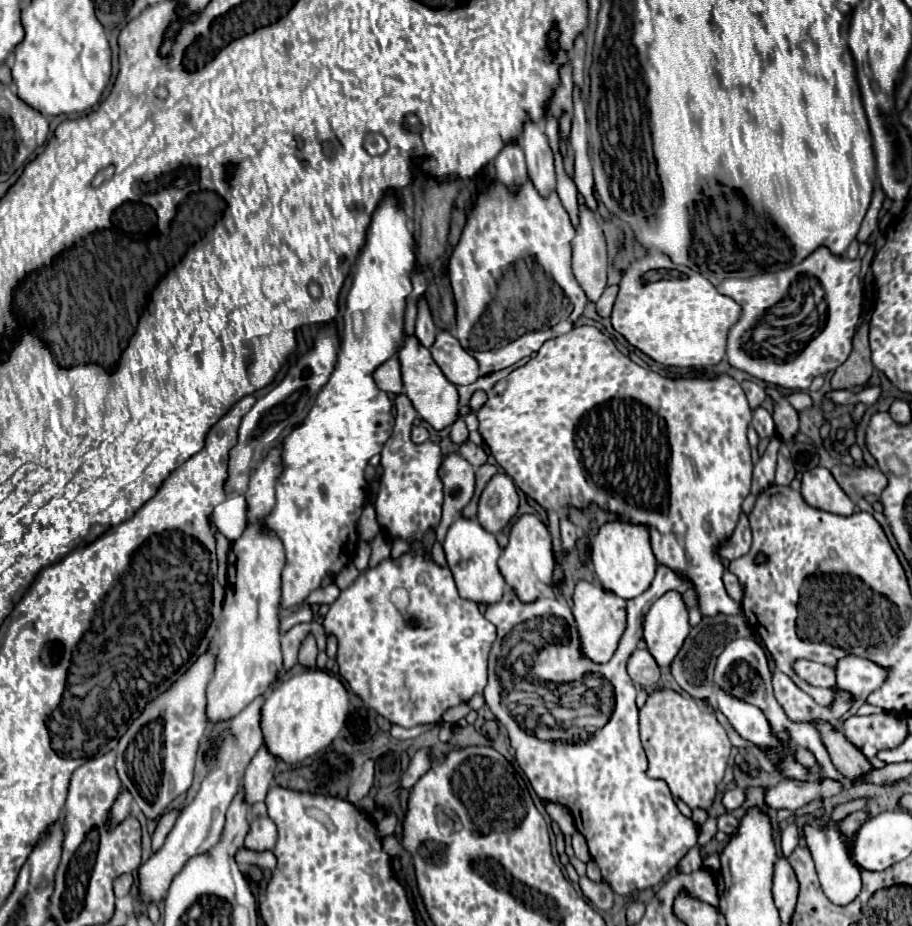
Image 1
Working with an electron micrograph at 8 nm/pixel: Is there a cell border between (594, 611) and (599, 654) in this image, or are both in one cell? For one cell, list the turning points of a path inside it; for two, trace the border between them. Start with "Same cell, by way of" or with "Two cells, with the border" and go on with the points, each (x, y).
Same cell, by way of (589, 634)

